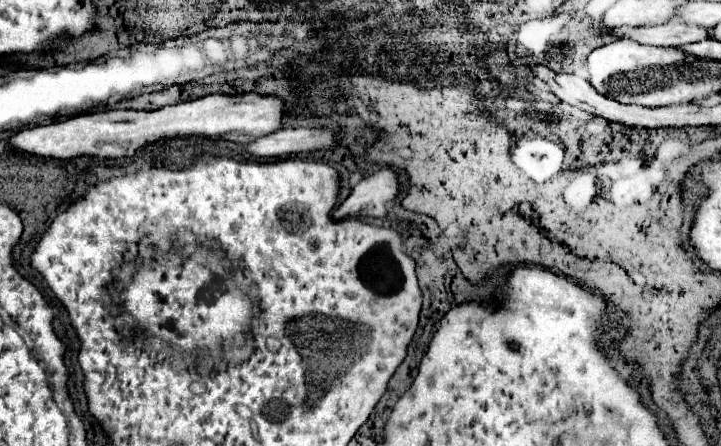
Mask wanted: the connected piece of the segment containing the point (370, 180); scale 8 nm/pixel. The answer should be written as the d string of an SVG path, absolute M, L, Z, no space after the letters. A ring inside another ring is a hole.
M388 167L376 171L370 177L364 177L352 193L346 197L346 201L334 211L334 219L344 217L384 217L384 205L392 201L398 193L398 181L396 173Z

